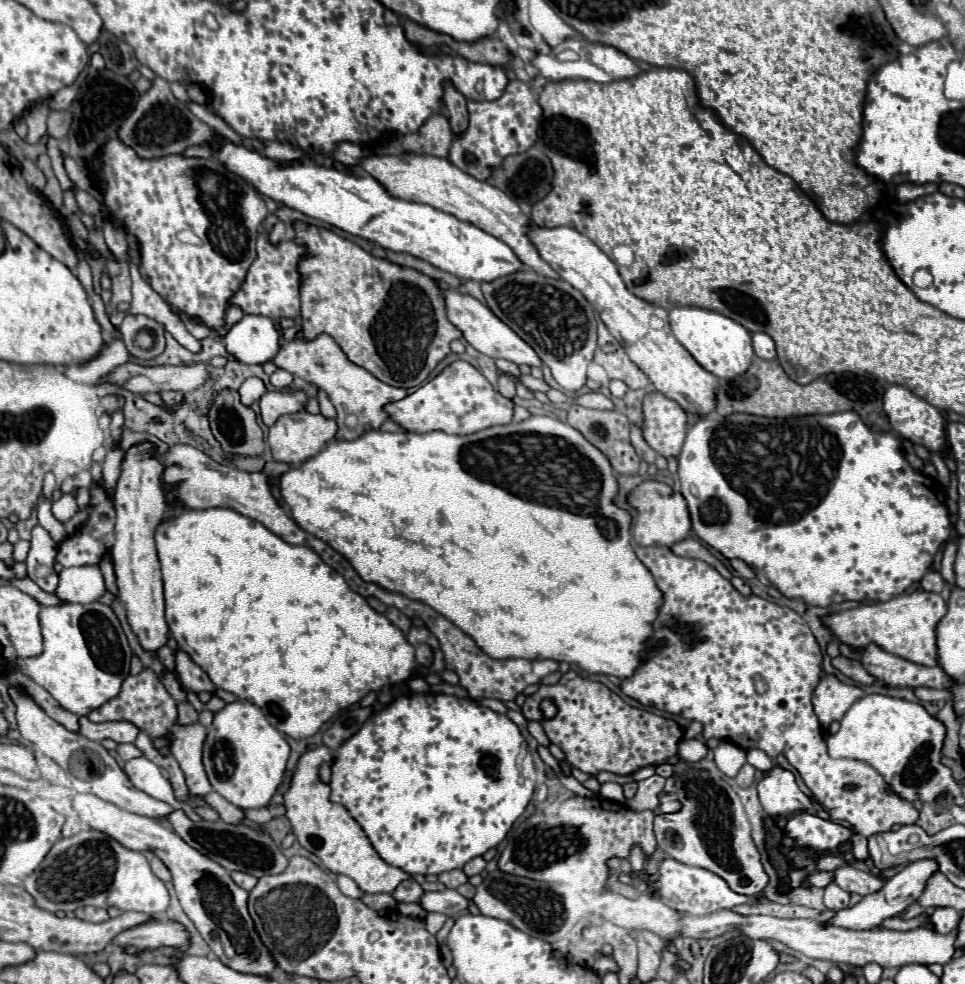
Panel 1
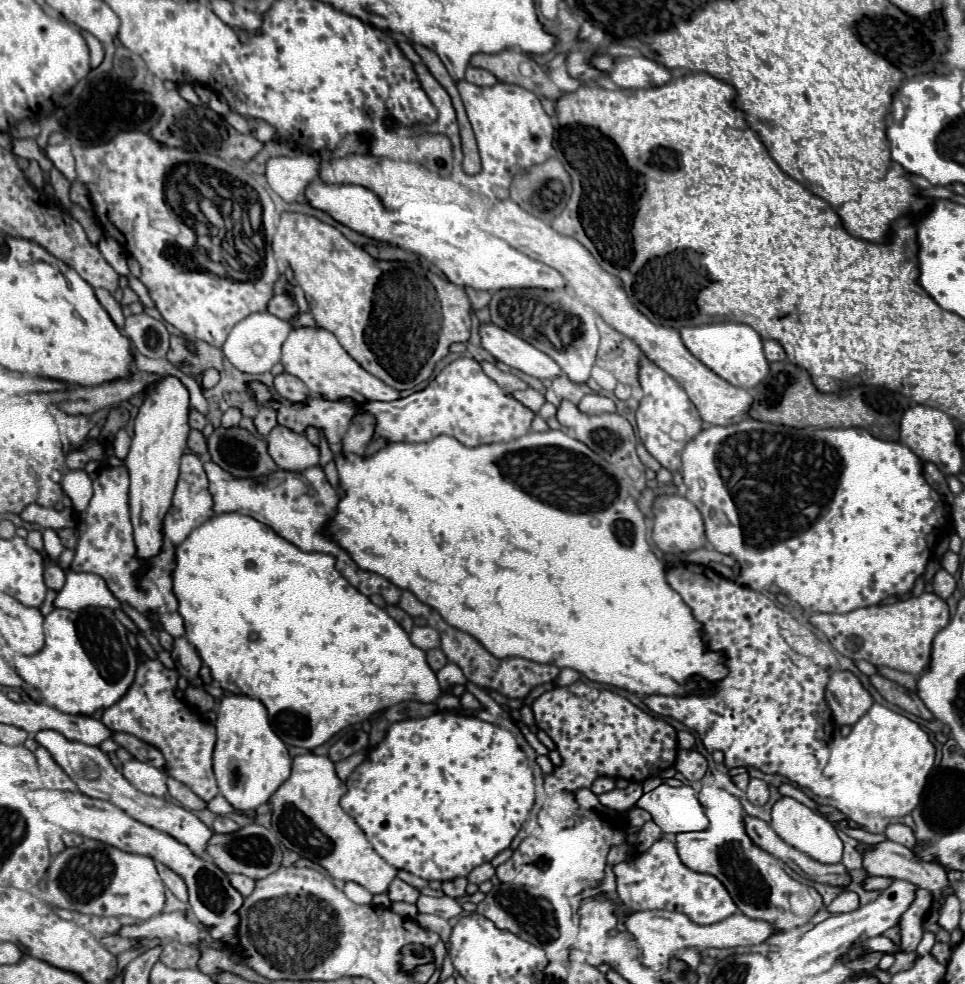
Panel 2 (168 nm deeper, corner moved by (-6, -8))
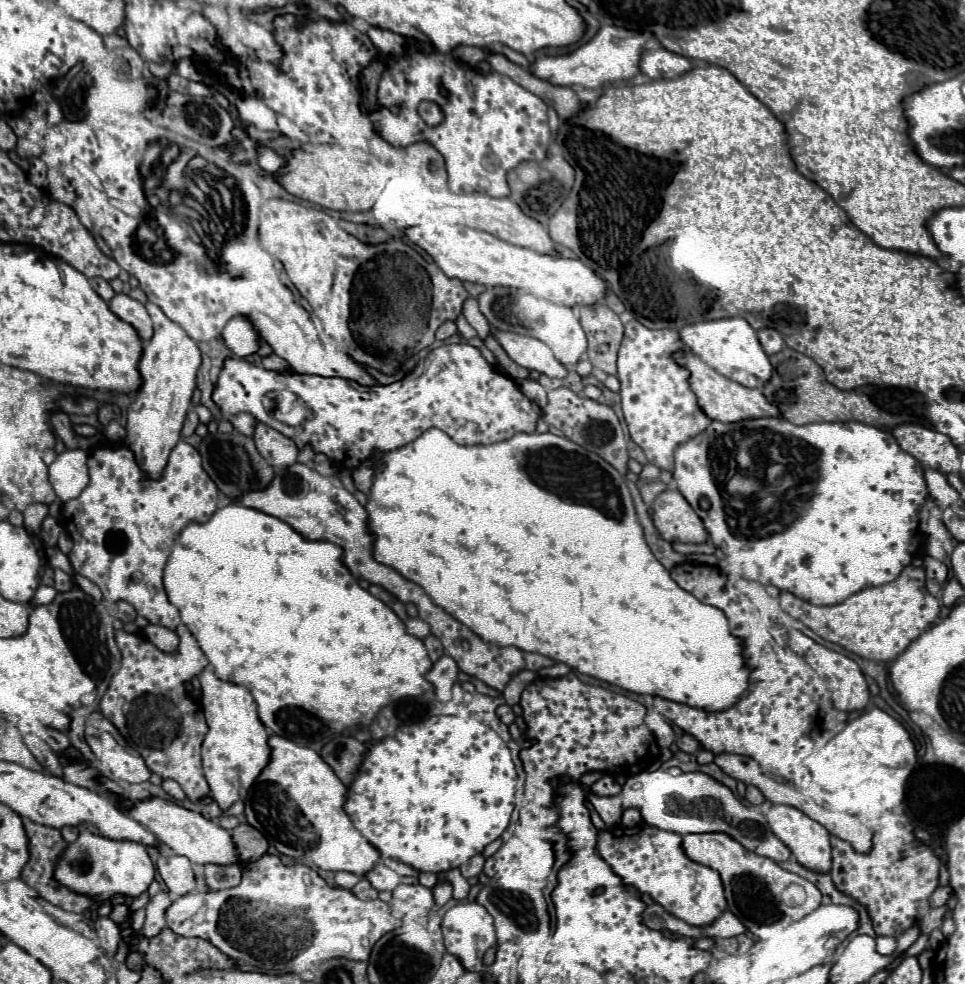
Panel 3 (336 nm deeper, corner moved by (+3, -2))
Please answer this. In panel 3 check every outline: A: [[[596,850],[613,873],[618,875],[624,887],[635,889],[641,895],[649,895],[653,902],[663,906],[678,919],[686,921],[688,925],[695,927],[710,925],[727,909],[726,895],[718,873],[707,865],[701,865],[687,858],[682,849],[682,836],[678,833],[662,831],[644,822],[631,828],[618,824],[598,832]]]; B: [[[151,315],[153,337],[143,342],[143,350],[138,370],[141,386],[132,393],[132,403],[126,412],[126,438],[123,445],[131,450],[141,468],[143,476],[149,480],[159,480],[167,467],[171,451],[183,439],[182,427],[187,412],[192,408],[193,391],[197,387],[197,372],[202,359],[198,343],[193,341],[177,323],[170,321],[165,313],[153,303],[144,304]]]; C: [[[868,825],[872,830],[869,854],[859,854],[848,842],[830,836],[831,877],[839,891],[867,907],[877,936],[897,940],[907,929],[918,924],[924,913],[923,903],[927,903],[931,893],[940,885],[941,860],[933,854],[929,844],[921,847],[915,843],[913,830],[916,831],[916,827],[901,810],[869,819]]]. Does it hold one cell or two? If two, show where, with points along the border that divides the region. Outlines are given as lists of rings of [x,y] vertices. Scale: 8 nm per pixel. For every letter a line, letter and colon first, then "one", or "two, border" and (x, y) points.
A: one
B: one
C: one

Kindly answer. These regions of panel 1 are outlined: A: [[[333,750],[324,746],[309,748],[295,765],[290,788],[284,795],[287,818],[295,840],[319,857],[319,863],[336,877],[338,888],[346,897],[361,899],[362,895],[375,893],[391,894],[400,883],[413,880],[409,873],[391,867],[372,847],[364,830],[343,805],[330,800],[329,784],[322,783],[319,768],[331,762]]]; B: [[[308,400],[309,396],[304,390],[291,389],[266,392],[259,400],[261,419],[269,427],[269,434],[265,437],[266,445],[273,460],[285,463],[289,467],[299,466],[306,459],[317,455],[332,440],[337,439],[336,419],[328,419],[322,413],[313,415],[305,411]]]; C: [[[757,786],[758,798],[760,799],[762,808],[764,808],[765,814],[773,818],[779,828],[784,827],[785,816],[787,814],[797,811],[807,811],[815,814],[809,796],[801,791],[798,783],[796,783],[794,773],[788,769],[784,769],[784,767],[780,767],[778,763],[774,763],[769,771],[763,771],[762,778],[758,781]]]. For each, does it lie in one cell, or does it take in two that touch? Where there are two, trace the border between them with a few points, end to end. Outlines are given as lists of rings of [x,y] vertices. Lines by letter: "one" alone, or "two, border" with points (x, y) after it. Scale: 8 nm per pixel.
A: two, border (338, 875), (346, 874), (349, 876), (364, 894)
B: two, border (304, 410), (298, 410), (292, 414), (284, 414), (269, 428)
C: one

